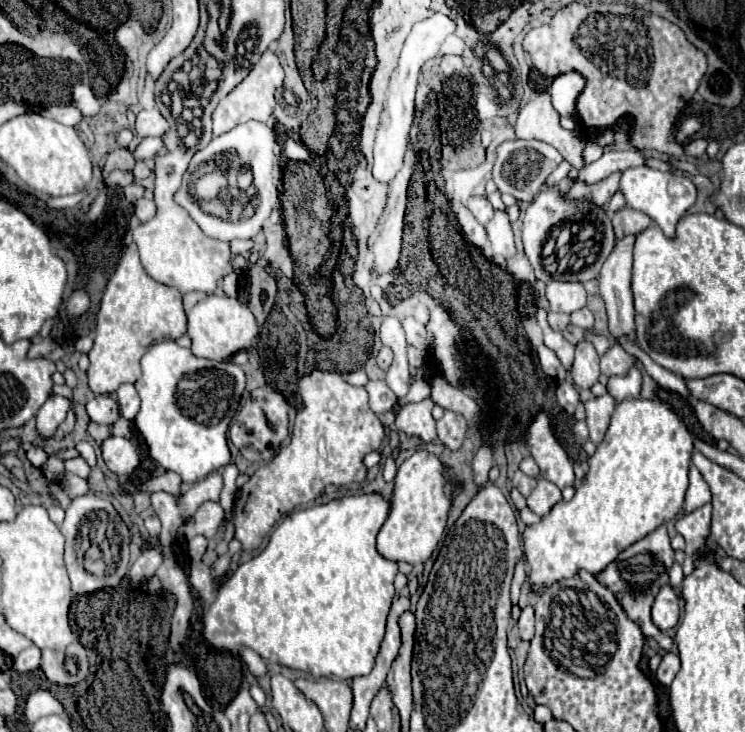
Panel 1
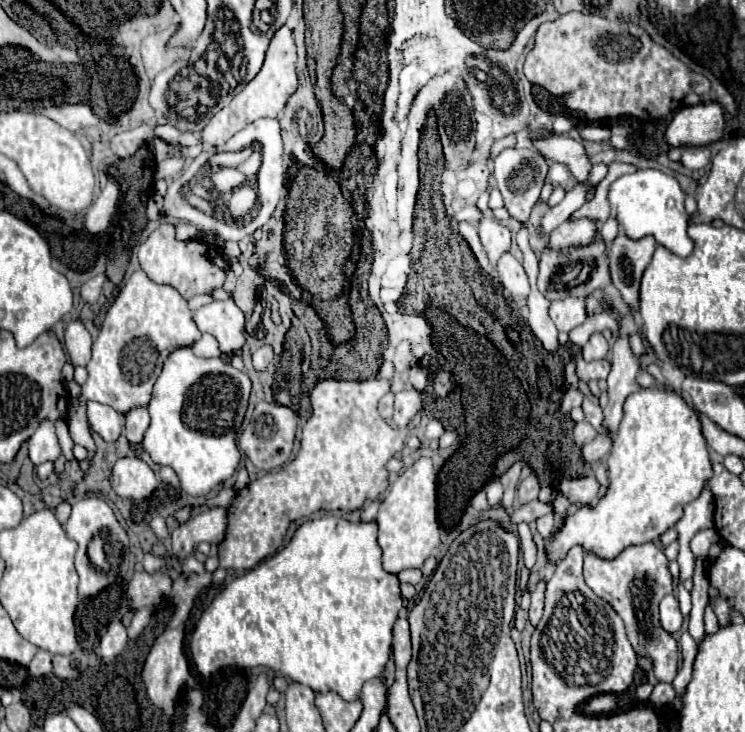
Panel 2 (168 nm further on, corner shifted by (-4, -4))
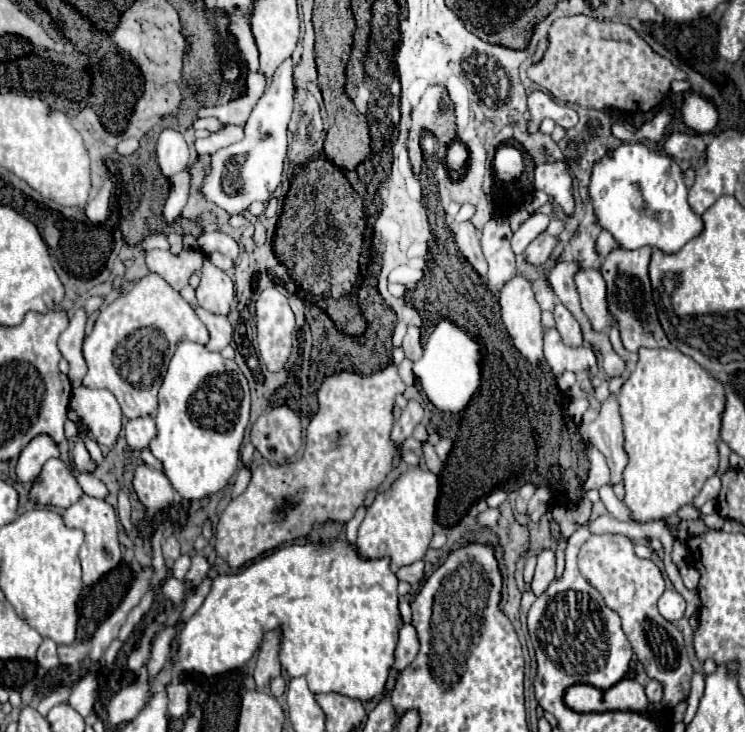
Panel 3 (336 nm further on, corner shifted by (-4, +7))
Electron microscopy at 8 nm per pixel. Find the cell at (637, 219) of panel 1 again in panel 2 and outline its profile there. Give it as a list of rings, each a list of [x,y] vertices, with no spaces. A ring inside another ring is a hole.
[[[619,233],[611,243],[611,279],[613,285],[621,291],[625,305],[629,305],[633,311],[637,311],[639,307],[639,281],[647,263],[651,261],[655,245],[657,243],[651,235],[631,239],[625,233]]]

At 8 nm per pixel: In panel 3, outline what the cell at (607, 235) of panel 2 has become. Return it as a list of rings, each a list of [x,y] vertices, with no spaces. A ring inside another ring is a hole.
[[[601,232],[599,234],[599,238],[595,240],[595,252],[597,252],[597,256],[607,256],[611,250],[615,248],[615,240],[613,240],[613,236],[609,234],[609,232]]]

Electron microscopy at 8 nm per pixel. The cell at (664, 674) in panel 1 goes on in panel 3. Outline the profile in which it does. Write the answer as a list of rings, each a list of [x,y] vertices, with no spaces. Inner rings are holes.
[[[651,680],[651,682],[645,686],[645,694],[647,694],[649,702],[661,702],[661,696],[663,696],[663,686],[661,686],[657,680]]]

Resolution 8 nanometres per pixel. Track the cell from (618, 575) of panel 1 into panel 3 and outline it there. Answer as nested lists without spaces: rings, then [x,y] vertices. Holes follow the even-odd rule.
[[[593,534],[579,550],[579,570],[583,578],[605,598],[605,604],[619,614],[623,632],[627,634],[635,656],[645,666],[647,676],[663,686],[663,706],[675,708],[689,696],[693,666],[685,652],[681,632],[657,610],[657,600],[665,590],[665,580],[659,568],[651,560],[637,558],[629,538],[619,534]]]

